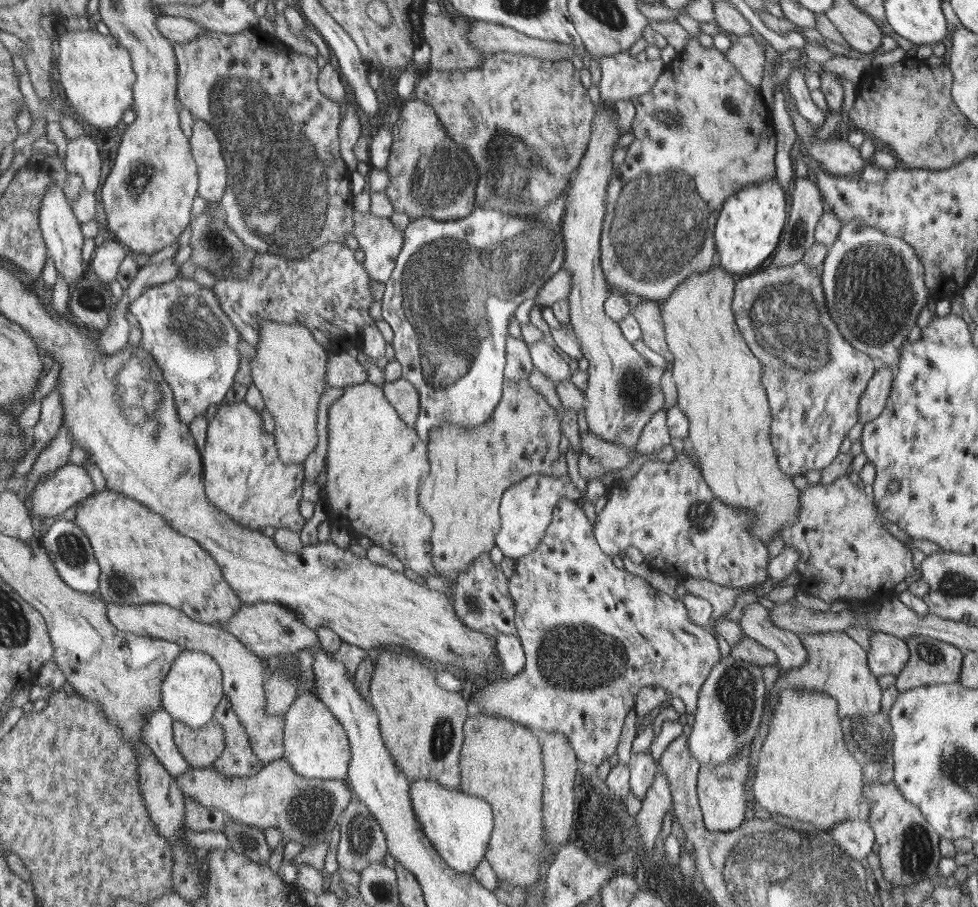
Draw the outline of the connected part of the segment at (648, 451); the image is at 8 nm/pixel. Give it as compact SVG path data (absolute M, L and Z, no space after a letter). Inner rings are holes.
M656 411L652 415L650 422L643 428L637 446L637 452L640 455L654 456L663 447L670 445L671 433L666 425L667 411Z

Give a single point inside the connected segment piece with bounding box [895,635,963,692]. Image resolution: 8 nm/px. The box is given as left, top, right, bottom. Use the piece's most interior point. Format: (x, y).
(919, 670)

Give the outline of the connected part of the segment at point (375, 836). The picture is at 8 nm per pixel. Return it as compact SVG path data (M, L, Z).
M352 801L339 825L341 837L336 858L342 870L362 872L374 862L384 863L387 839L364 801Z

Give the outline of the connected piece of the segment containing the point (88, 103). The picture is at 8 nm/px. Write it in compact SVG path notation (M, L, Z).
M97 30L86 32L64 32L58 34L59 56L56 59L59 72L57 79L64 88L64 94L86 125L97 129L120 128L124 116L132 112L135 104L135 69L131 54L123 48L114 36L100 34Z

